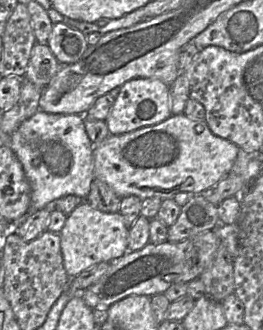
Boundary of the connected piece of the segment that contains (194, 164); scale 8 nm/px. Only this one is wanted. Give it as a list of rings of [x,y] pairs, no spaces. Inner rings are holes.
[[[184,114],[171,115],[156,125],[121,135],[110,134],[101,143],[93,145],[94,176],[107,183],[120,198],[137,196],[142,201],[148,198],[166,200],[181,192],[206,194],[230,174],[239,150],[235,144],[214,135],[205,120],[194,120]]]

